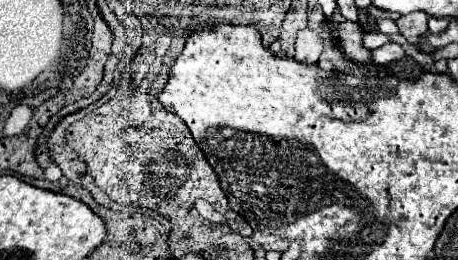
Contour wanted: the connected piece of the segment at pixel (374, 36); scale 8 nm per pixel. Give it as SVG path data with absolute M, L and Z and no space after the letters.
M374 31L374 33L364 35L364 47L368 47L368 49L376 49L376 47L382 47L386 43L390 43L390 35L386 35L386 33Z

